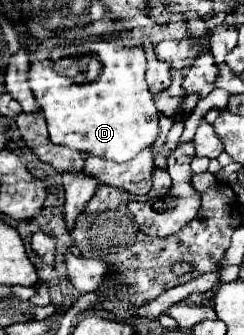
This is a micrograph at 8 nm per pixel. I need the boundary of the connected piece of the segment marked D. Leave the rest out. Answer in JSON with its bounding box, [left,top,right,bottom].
[28,39,160,163]

